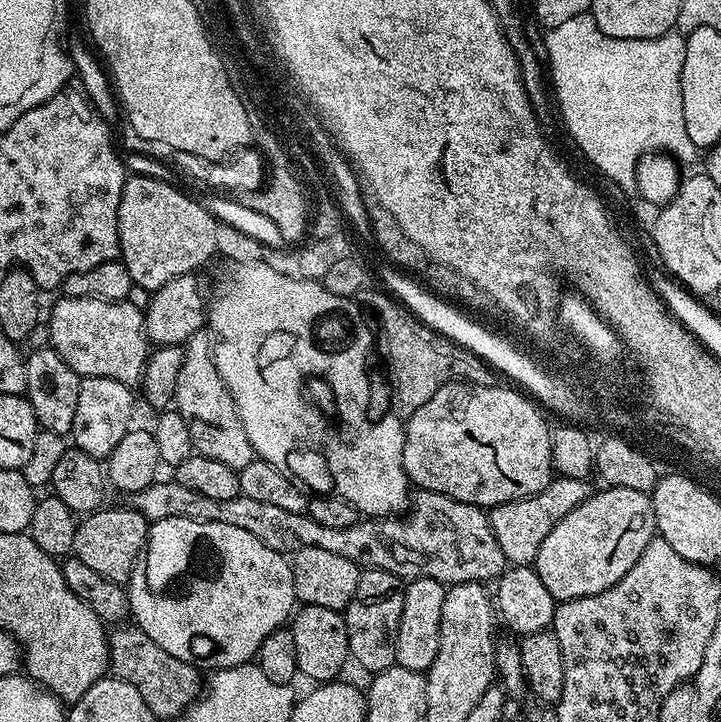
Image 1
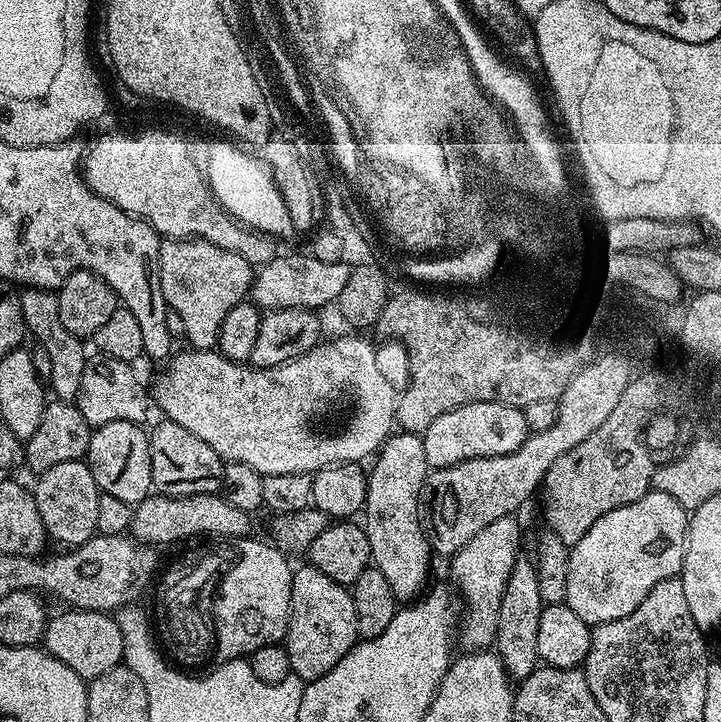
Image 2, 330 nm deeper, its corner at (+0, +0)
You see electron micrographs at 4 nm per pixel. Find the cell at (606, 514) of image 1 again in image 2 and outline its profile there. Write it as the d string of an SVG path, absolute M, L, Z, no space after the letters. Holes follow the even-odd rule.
M649 490L645 496L638 498L638 502L630 502L626 506L618 506L618 510L610 510L610 514L602 514L602 518L598 518L598 522L594 522L594 526L590 526L590 530L586 530L586 534L582 534L580 541L571 545L568 553L564 603L570 610L574 610L574 614L578 614L578 618L582 618L582 622L586 622L589 626L614 622L618 618L626 618L626 614L634 614L634 610L638 610L642 598L646 598L646 594L650 594L650 590L654 590L654 586L658 586L658 582L679 577L680 569L684 567L684 545L688 539L689 519L690 516L686 509L678 506L678 502L674 502L674 498L670 498L670 494L662 494L655 490Z

